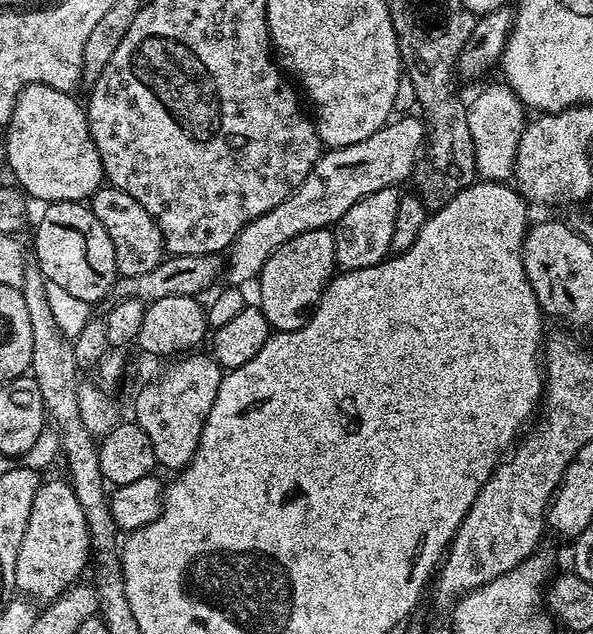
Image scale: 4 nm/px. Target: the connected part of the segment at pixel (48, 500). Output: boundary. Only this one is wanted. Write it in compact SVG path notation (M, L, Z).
M64 480L41 483L34 498L34 506L30 506L30 522L26 522L26 534L22 534L22 546L18 550L17 589L36 602L54 601L83 577L80 575L89 564L86 514L74 490Z

